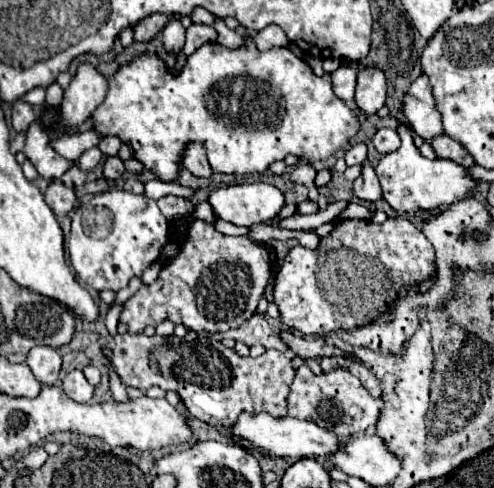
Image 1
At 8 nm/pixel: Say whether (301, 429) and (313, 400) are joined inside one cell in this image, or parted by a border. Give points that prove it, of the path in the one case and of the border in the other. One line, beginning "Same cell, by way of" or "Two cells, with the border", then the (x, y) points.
Two cells, with the border (287, 415), (292, 416), (292, 418), (315, 422), (321, 427), (331, 428), (331, 431), (337, 437), (346, 438)

